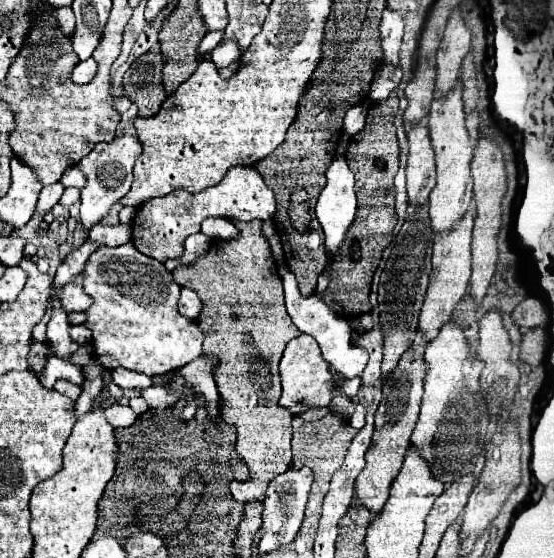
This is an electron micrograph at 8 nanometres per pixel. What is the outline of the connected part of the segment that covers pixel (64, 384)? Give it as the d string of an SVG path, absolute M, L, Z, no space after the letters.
M56 380L54 390L60 392L60 394L64 394L64 396L68 396L70 400L76 400L76 398L80 396L80 392L82 392L76 384L72 384L72 382L68 382L68 380Z

